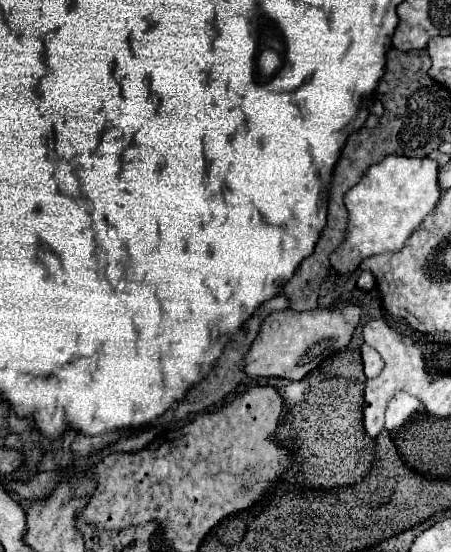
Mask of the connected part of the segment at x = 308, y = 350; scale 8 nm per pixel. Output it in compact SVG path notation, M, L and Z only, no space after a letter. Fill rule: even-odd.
M341 305L335 311L273 311L265 317L259 335L245 355L243 373L249 377L283 377L291 381L301 381L321 361L325 361L325 357L333 355L337 349L345 349L349 337L353 335L353 329L359 323L359 317L361 309L357 305Z

